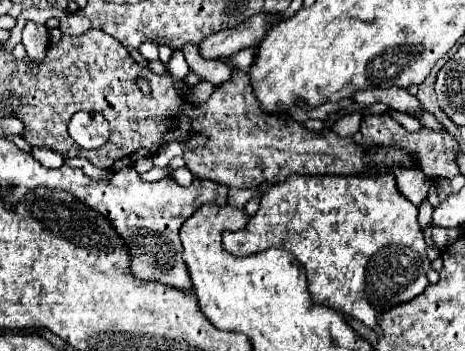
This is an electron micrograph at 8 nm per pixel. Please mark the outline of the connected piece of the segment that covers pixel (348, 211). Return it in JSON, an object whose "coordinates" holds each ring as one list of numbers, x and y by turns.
{"coordinates":[[388,171,378,175,292,175,282,185,266,189,260,209,244,229,224,231,222,237,224,249,236,257,254,255,268,247,294,253,306,269,308,289,316,303,356,317,374,331,378,331,378,313,418,297,428,287,426,271,430,261,418,223,418,207,398,191,394,175]]}

